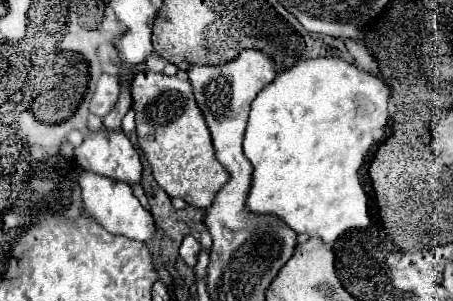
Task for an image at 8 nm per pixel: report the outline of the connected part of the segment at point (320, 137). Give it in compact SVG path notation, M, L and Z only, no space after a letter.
M303 58L301 62L295 62L289 70L283 70L275 76L275 80L271 84L267 84L261 94L257 94L257 98L251 104L251 112L249 112L249 124L245 130L245 140L243 140L243 152L249 158L249 162L253 164L253 186L249 190L249 198L247 198L247 208L255 214L277 214L281 220L285 220L297 234L311 234L311 236L319 236L323 242L335 242L343 232L351 230L351 228L367 228L371 226L371 216L369 216L369 206L367 206L367 196L363 192L361 186L361 178L359 178L359 168L363 166L369 150L375 148L385 140L385 128L389 122L389 86L373 74L361 72L355 64L345 62L343 58Z

